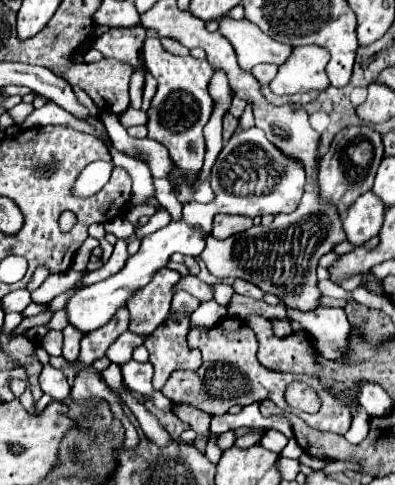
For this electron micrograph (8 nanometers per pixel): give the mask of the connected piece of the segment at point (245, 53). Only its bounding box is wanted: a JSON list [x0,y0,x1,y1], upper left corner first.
[220,17,292,71]

